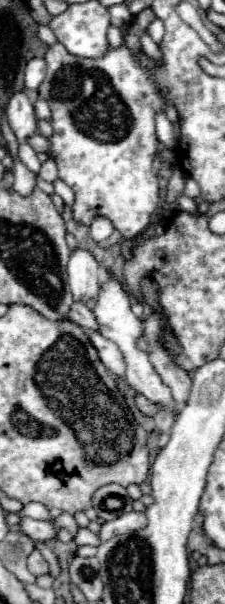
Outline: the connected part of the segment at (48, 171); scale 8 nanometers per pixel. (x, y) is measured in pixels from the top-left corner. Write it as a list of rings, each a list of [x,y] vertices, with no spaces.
[[[48,158],[48,160],[42,164],[40,176],[46,178],[46,182],[56,182],[56,180],[58,180],[58,168],[56,168],[56,162]]]

